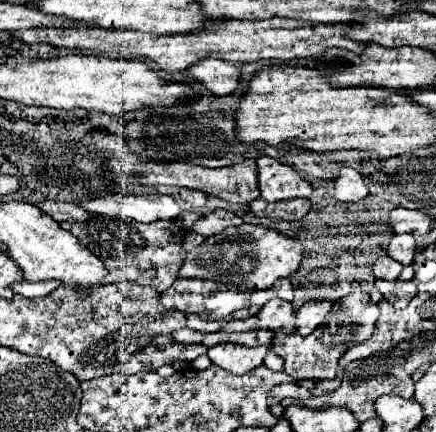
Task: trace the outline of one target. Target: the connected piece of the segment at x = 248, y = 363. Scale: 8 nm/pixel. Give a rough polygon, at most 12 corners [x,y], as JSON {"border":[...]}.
{"border":[[215,345],[209,359],[243,375],[259,367],[267,347]]}

